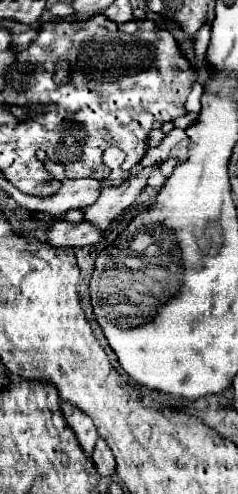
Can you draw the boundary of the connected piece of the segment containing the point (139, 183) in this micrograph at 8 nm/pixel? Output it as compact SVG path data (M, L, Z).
M143 168L137 176L131 176L121 186L103 188L101 196L97 198L97 202L87 206L87 208L83 208L85 220L91 222L101 232L107 232L109 224L123 210L127 210L135 202L135 198L141 194L141 190L147 186L147 176L149 176L151 170L155 170L155 168Z

